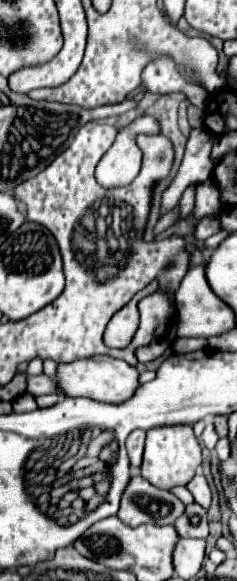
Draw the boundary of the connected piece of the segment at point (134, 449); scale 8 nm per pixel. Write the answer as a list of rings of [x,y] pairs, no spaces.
[[[134,430],[134,432],[128,436],[128,440],[126,440],[126,450],[128,450],[128,456],[130,456],[130,466],[132,466],[134,470],[138,470],[140,464],[142,464],[144,436],[146,436],[144,430]]]

